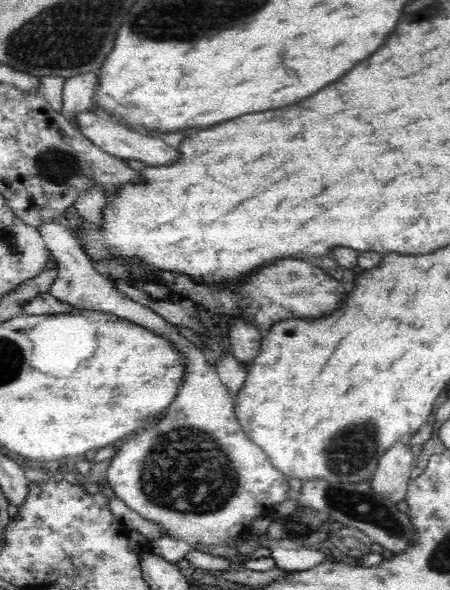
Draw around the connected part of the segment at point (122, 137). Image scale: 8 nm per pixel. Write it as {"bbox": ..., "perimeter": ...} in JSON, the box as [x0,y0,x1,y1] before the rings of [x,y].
{"bbox":[74,109,182,166],"perimeter":[[[93,109],[80,112],[74,118],[74,124],[78,130],[88,139],[91,140],[98,148],[104,152],[112,154],[122,159],[140,160],[149,166],[170,166],[176,164],[180,160],[180,142],[182,136],[154,136],[153,134],[146,134],[138,130],[132,130],[116,120],[111,120],[106,117],[102,112]]]}

